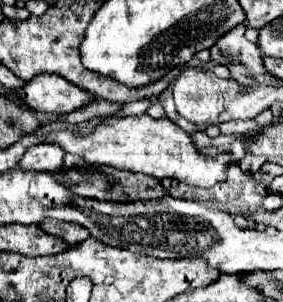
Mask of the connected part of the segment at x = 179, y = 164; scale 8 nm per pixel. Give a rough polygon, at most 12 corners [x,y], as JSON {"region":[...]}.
{"region":[[109,118],[47,134],[89,164],[211,188],[229,154],[203,156],[169,118]]}

